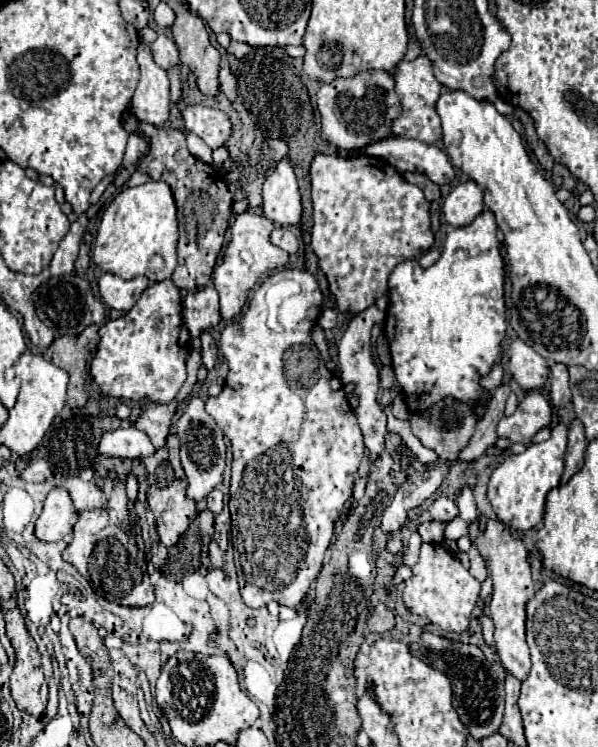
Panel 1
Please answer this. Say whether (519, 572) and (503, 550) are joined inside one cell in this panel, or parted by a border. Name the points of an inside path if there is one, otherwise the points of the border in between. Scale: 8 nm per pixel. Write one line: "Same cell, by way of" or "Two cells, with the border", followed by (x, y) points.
Same cell, by way of (509, 561)

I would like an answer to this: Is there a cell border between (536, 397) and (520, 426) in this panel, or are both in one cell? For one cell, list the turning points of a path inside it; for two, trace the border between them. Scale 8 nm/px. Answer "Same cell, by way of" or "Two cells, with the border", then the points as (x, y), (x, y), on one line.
Same cell, by way of (544, 419)

